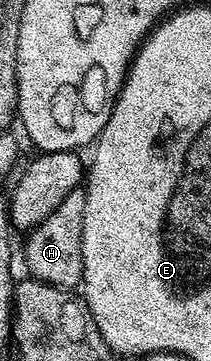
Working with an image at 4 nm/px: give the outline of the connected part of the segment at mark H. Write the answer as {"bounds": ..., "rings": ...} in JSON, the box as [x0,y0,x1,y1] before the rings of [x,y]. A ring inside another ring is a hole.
{"bounds":[26,189,86,289],"rings":[[[80,189],[69,193],[61,205],[41,225],[26,236],[27,239],[27,267],[34,278],[50,286],[75,289],[83,282],[83,226],[85,225],[86,190]]]}

